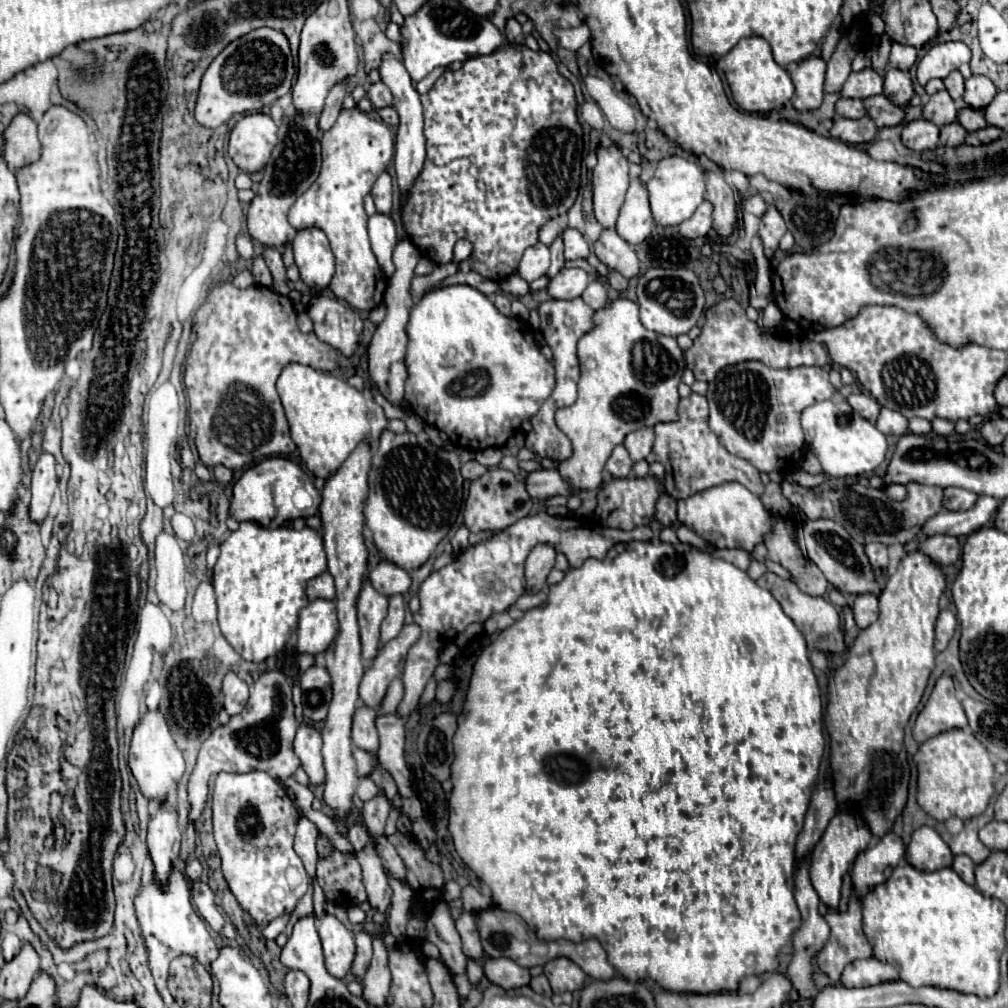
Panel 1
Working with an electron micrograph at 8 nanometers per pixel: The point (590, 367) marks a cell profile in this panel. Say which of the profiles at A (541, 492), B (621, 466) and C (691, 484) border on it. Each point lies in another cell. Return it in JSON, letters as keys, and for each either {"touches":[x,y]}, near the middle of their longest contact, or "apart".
{"A":{"touches":[565,480]},"B":{"touches":[609,456]},"C":{"touches":[670,420]}}

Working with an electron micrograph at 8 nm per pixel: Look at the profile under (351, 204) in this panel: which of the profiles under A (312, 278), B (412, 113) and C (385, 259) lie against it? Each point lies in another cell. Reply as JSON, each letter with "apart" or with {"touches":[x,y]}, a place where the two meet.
{"A":{"touches":[329,246]},"B":{"touches":[394,148]},"C":{"touches":[373,250]}}

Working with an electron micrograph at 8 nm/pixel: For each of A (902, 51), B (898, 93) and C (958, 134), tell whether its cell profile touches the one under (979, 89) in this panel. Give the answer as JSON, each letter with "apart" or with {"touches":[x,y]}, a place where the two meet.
{"A":"apart","B":"apart","C":"apart"}

